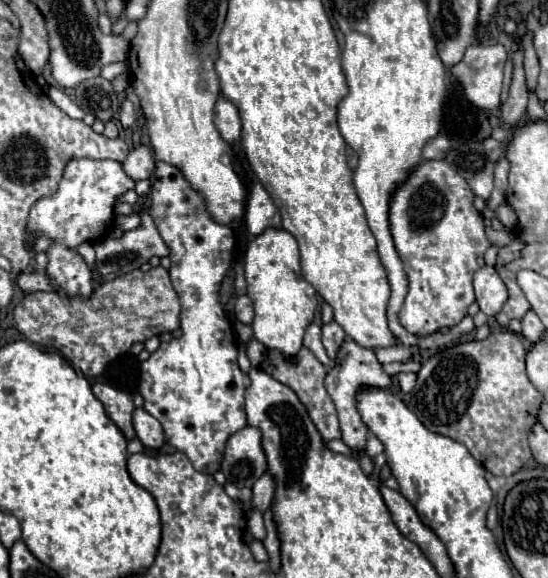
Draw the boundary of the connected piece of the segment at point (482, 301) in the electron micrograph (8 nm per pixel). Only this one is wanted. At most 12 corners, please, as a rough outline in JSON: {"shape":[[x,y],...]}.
{"shape":[[481,267],[473,275],[481,311],[493,317],[509,293],[495,267]]}

